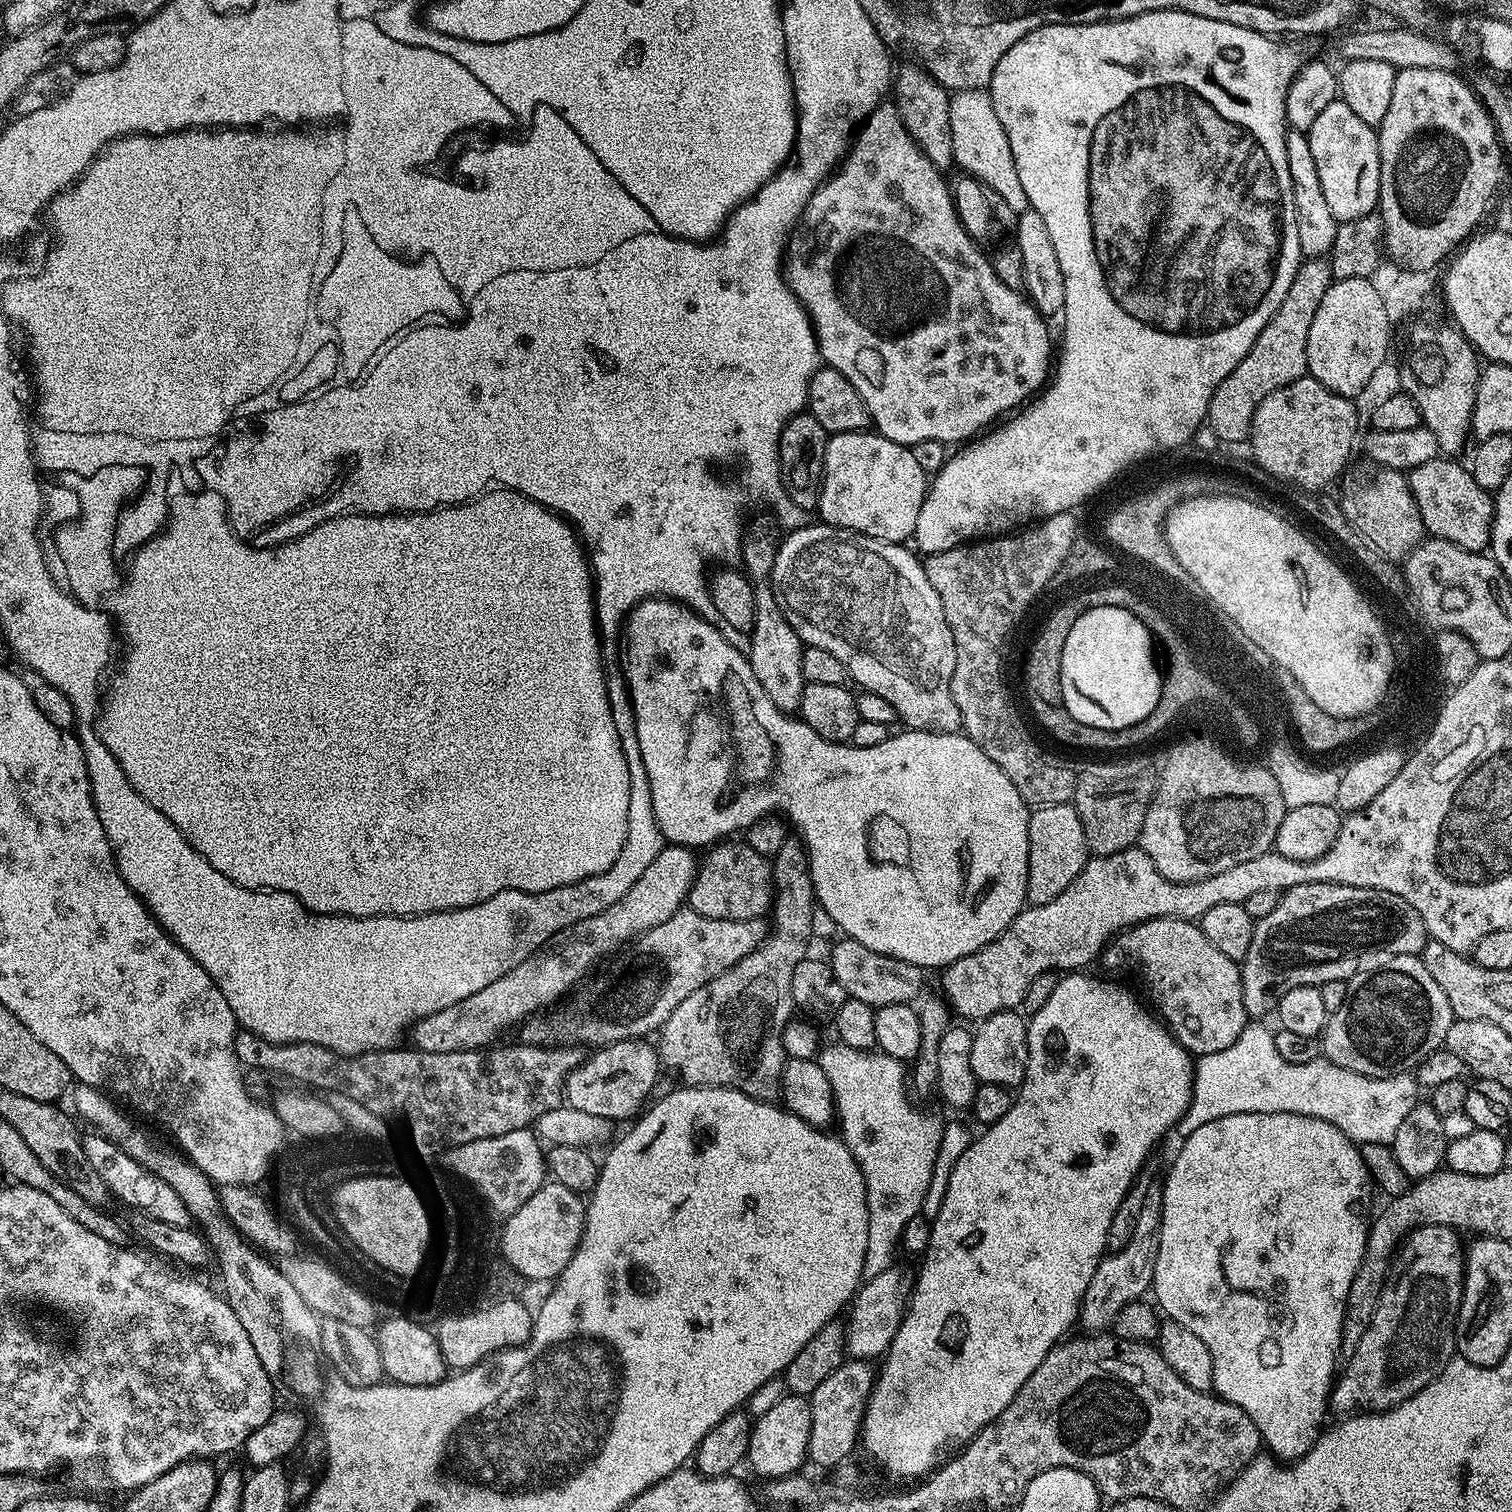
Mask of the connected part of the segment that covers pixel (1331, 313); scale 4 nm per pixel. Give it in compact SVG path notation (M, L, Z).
M1369 279L1333 280L1326 294L1322 294L1322 302L1314 314L1314 322L1310 322L1310 338L1306 338L1307 375L1322 382L1322 386L1326 386L1326 390L1334 394L1354 398L1369 381L1374 370L1389 359L1388 339L1391 338L1392 332L1388 327L1390 321L1386 309Z

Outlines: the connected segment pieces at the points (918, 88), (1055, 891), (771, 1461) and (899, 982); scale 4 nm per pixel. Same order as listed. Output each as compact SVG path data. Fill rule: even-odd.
M919 63L899 65L894 76L894 103L906 130L914 138L914 142L930 158L940 170L953 167L952 158L952 123L950 122L950 93L947 88L925 72Z
M1041 804L1028 817L1028 898L1029 905L1054 902L1090 859L1086 834L1075 807L1067 804Z
M785 1394L766 1414L755 1417L748 1443L747 1463L763 1478L799 1473L808 1460L810 1406L803 1396Z
M840 938L833 946L830 967L845 997L866 1002L874 1009L891 1004L912 1004L921 995L920 987L926 976L925 969L886 954L878 954L854 938Z

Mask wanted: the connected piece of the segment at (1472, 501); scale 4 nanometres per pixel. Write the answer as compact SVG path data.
M1437 458L1430 462L1422 462L1422 466L1411 469L1407 473L1408 485L1414 494L1414 502L1418 506L1418 514L1424 523L1425 533L1438 540L1449 540L1454 546L1462 546L1462 550L1484 552L1492 542L1492 515L1496 509L1493 493L1482 490L1478 482L1474 482L1471 471L1459 464L1456 458Z

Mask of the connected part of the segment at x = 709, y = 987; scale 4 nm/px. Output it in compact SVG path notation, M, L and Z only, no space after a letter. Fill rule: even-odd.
M790 838L782 842L778 854L771 857L770 863L774 907L770 912L768 939L758 950L746 954L742 962L694 990L694 994L690 994L690 998L686 998L686 1002L682 1002L682 1006L678 1006L674 1014L670 1014L670 1018L658 1032L658 1051L661 1065L680 1080L684 1079L681 1081L685 1085L733 1088L755 1100L776 1102L782 1096L780 1075L784 1072L786 1059L782 1034L784 1025L794 1016L791 976L794 968L809 955L808 935L812 932L812 908L816 904L816 893L812 890L812 879L808 873L808 852L804 848L803 840Z

